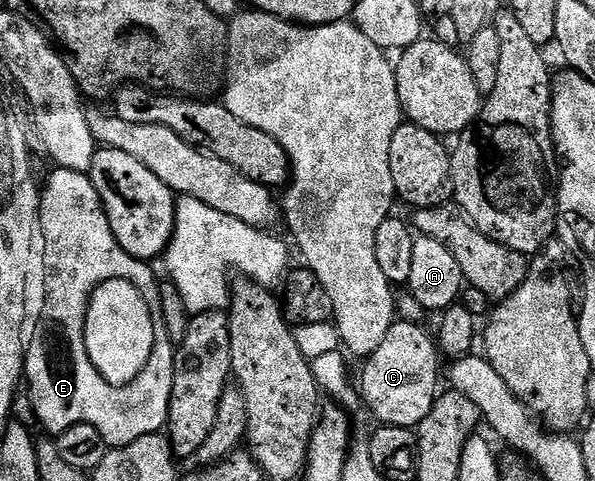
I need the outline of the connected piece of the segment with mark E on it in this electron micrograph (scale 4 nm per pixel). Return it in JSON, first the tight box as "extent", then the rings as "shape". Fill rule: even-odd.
{"extent":[24,168,176,447],"shape":[[[61,168],[53,172],[55,174],[41,191],[38,203],[44,243],[40,266],[41,269],[46,269],[46,303],[42,306],[42,319],[34,330],[34,339],[31,342],[29,340],[24,350],[24,382],[30,387],[38,426],[50,433],[47,435],[60,435],[76,424],[92,424],[92,428],[96,428],[96,432],[104,436],[107,447],[127,446],[132,444],[132,440],[140,440],[140,436],[159,433],[170,420],[176,347],[168,340],[164,316],[160,312],[160,282],[159,279],[154,279],[147,263],[128,256],[128,252],[120,248],[116,236],[112,236],[108,216],[90,175]],[[87,308],[94,309],[94,314],[90,317],[94,321],[94,330],[154,330],[154,358],[145,374],[124,390],[111,390],[94,373],[94,364],[89,359],[85,344]]]}

